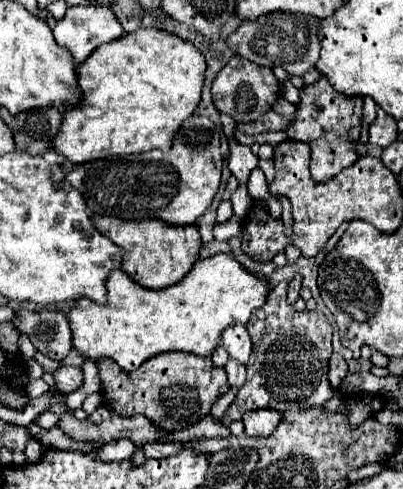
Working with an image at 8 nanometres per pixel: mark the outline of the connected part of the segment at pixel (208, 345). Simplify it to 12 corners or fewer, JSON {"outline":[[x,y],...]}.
{"outline":[[227,253],[145,289],[121,269],[107,307],[69,311],[85,359],[127,373],[167,351],[211,357],[263,307],[265,281]]}

